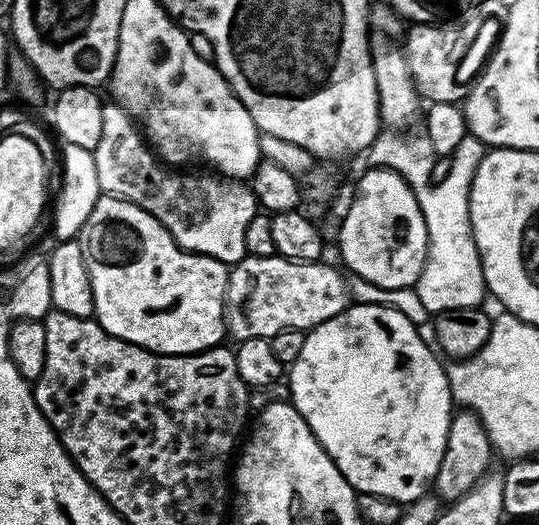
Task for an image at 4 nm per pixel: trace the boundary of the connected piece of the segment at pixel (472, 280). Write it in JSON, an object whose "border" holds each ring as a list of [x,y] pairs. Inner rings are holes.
{"border":[[[467,135],[455,147],[451,172],[444,177],[443,182],[435,184],[431,191],[423,190],[417,195],[423,219],[426,220],[429,248],[415,288],[423,307],[427,307],[431,315],[451,311],[463,305],[477,307],[482,304],[481,300],[487,297],[481,256],[473,238],[469,214],[471,183],[486,152],[487,146],[478,137]]]}

